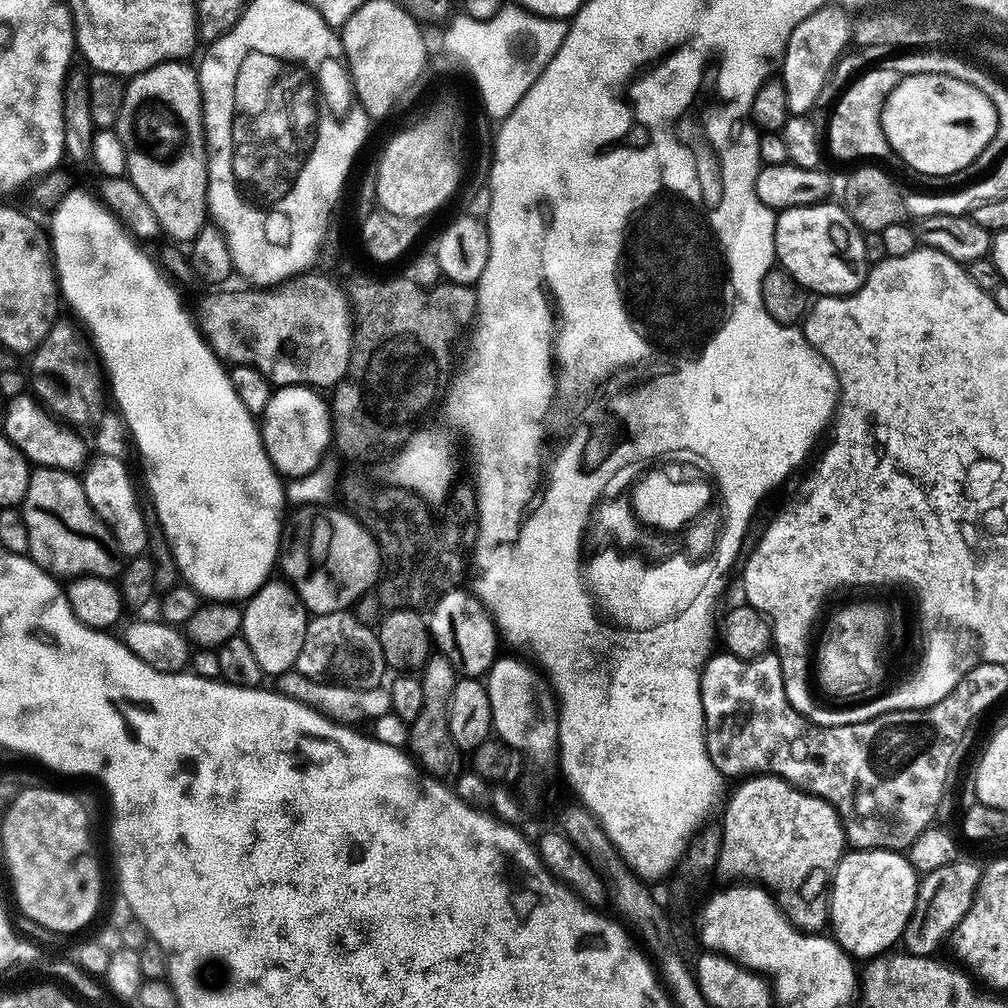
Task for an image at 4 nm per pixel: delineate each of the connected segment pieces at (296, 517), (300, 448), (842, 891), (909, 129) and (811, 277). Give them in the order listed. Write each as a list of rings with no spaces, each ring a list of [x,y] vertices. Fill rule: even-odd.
[[[301,504],[293,507],[292,513],[287,513],[282,524],[278,557],[279,571],[284,571],[283,579],[292,585],[300,601],[308,607],[309,613],[317,616],[351,609],[355,600],[362,599],[367,592],[369,595],[375,589],[376,581],[382,575],[382,557],[376,539],[356,521],[351,512],[340,506],[328,507],[324,504]]]
[[[301,384],[276,388],[272,393],[270,402],[266,406],[260,424],[260,436],[264,440],[264,449],[270,462],[276,467],[277,472],[284,478],[295,478],[310,474],[315,468],[321,467],[324,451],[330,448],[332,439],[332,414],[330,404],[324,400],[315,388],[304,388]]]
[[[861,848],[845,851],[838,862],[830,885],[830,932],[842,951],[853,958],[875,958],[885,955],[901,943],[906,926],[914,914],[921,877],[904,852],[891,852],[885,848]]]
[[[913,71],[908,77],[897,79],[892,85],[890,94],[884,100],[882,110],[882,130],[890,142],[893,153],[908,168],[921,172],[924,176],[943,178],[971,168],[974,158],[986,150],[990,138],[996,133],[996,111],[982,94],[970,82],[962,82],[958,78],[950,78],[946,74],[918,74]]]
[[[821,202],[810,206],[783,209],[776,217],[776,258],[779,267],[799,282],[809,293],[817,297],[822,296],[849,296],[858,291],[868,277],[869,262],[866,258],[864,233],[856,227],[855,222],[848,217],[847,212],[839,203]]]

